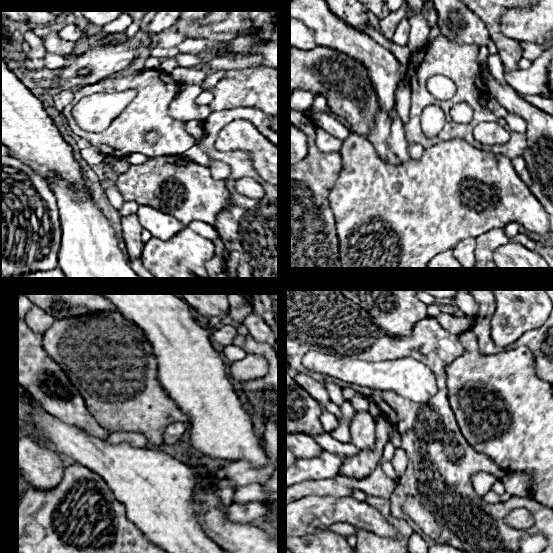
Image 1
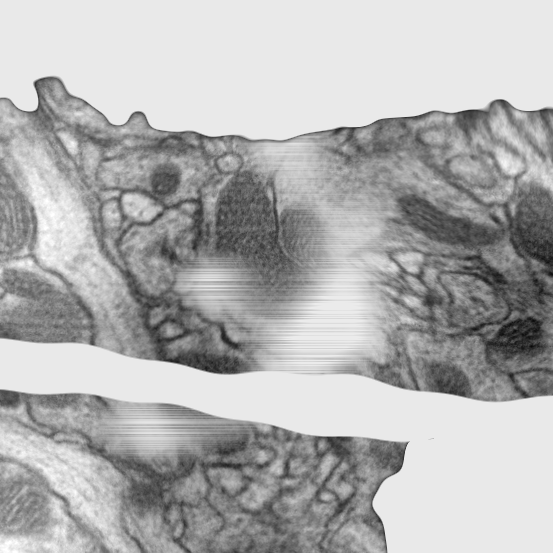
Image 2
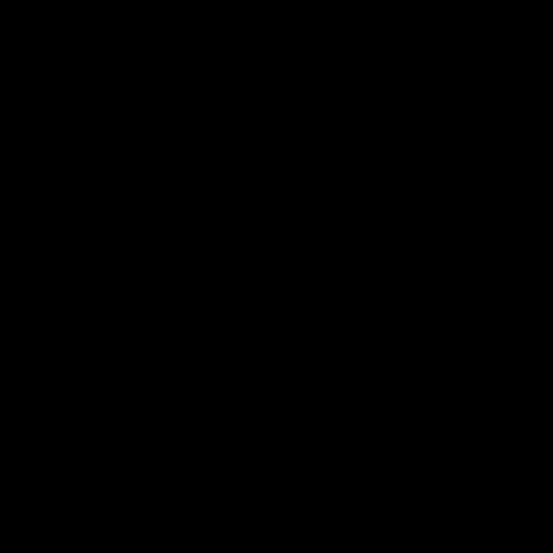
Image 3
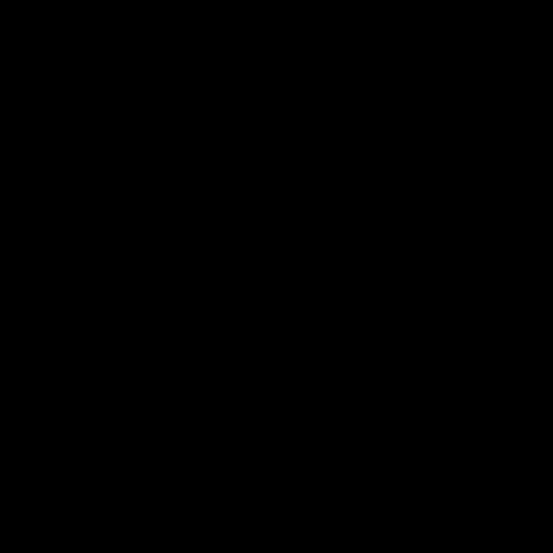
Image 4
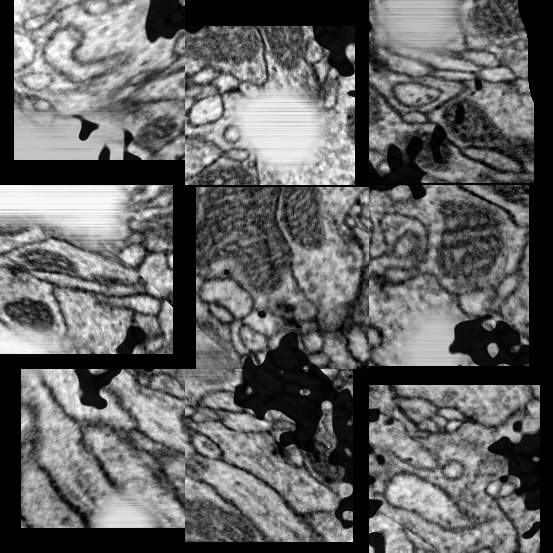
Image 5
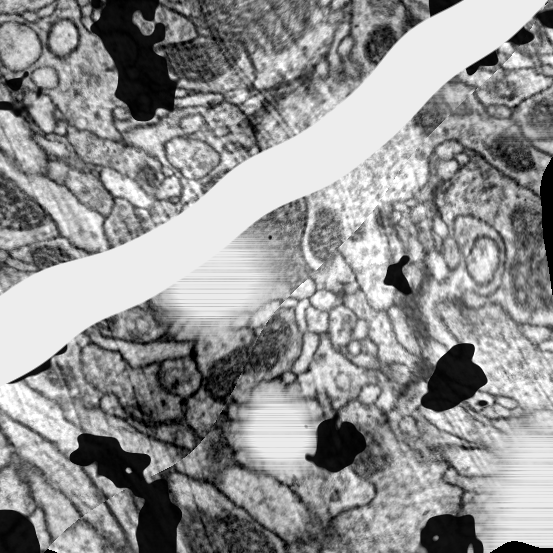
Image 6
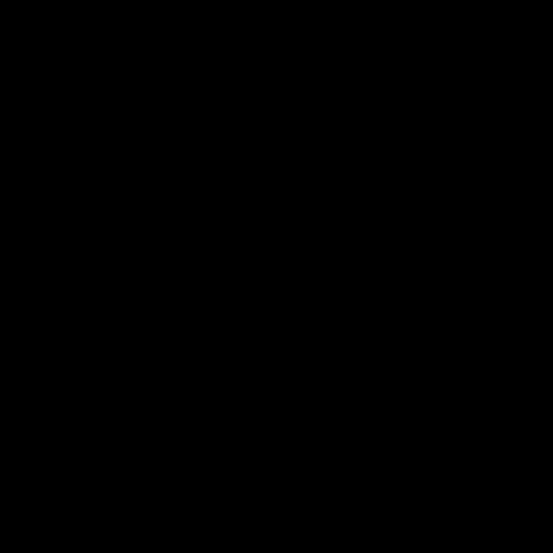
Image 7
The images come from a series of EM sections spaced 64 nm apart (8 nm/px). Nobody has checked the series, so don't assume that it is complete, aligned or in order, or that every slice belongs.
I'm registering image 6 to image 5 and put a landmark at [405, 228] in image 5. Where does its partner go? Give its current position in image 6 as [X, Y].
[480, 234]

